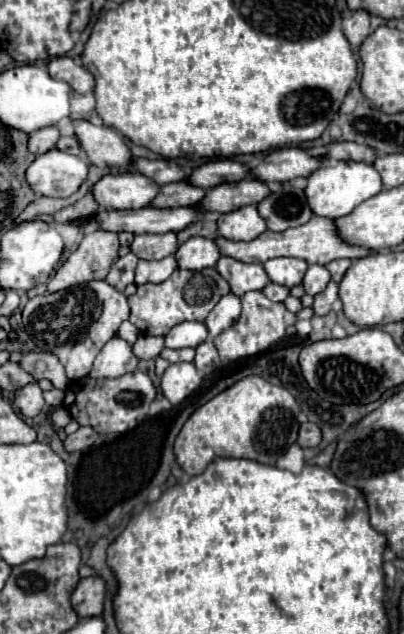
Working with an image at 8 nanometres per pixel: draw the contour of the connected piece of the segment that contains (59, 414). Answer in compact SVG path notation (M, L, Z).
M63 406L58 407L51 415L52 424L56 429L65 428L71 419L70 413L68 413L68 410Z

